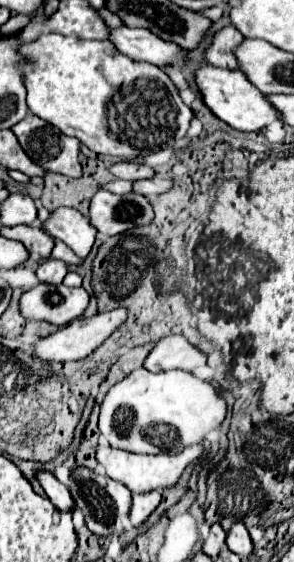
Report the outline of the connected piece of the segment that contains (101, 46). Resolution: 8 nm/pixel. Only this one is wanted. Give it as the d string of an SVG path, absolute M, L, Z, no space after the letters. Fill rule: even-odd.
M50 33L50 35L38 37L34 43L22 45L20 53L26 57L26 65L22 65L22 71L24 71L24 85L28 91L30 111L42 117L44 121L56 125L62 133L78 137L86 147L90 147L96 153L122 157L126 161L146 157L152 151L174 147L174 143L186 135L190 121L194 119L192 109L182 101L176 85L160 67L132 61L124 53L118 53L118 49L110 45L110 41L86 41L78 45L76 37L64 37L58 33ZM130 81L134 81L134 87L130 89L132 95L128 97L128 91L124 91L122 87L130 85ZM106 101L110 101L108 103L108 129L106 129Z

